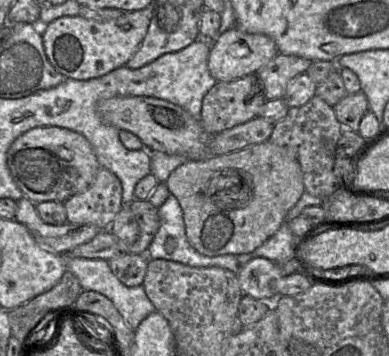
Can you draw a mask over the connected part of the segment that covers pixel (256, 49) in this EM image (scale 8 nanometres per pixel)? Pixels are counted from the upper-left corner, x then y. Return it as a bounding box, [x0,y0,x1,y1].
[208,26,278,82]

